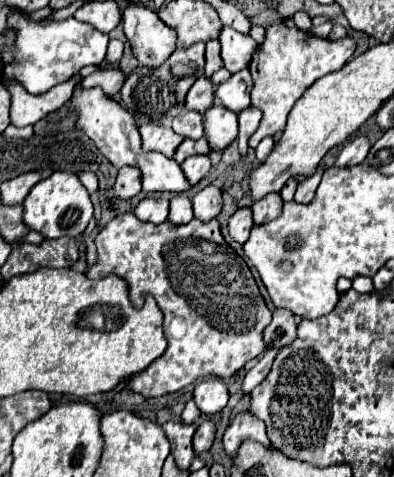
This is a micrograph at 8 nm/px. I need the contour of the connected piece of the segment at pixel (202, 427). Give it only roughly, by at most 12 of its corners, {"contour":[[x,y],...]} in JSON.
{"contour":[[202,421],[192,437],[194,453],[208,451],[214,443],[216,427]]}

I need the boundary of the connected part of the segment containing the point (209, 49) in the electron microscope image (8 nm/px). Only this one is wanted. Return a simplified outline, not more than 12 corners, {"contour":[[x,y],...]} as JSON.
{"contour":[[206,43],[204,75],[210,77],[222,67],[220,43]]}

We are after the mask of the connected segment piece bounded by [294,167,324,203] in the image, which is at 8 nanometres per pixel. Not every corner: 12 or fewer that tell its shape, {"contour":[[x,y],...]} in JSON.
{"contour":[[324,167],[304,179],[294,195],[296,203],[310,203],[320,185]]}

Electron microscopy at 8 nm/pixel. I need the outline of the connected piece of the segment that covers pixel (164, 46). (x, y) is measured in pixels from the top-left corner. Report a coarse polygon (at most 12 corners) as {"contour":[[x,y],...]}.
{"contour":[[130,3],[124,35],[140,65],[158,67],[176,31],[158,13]]}

